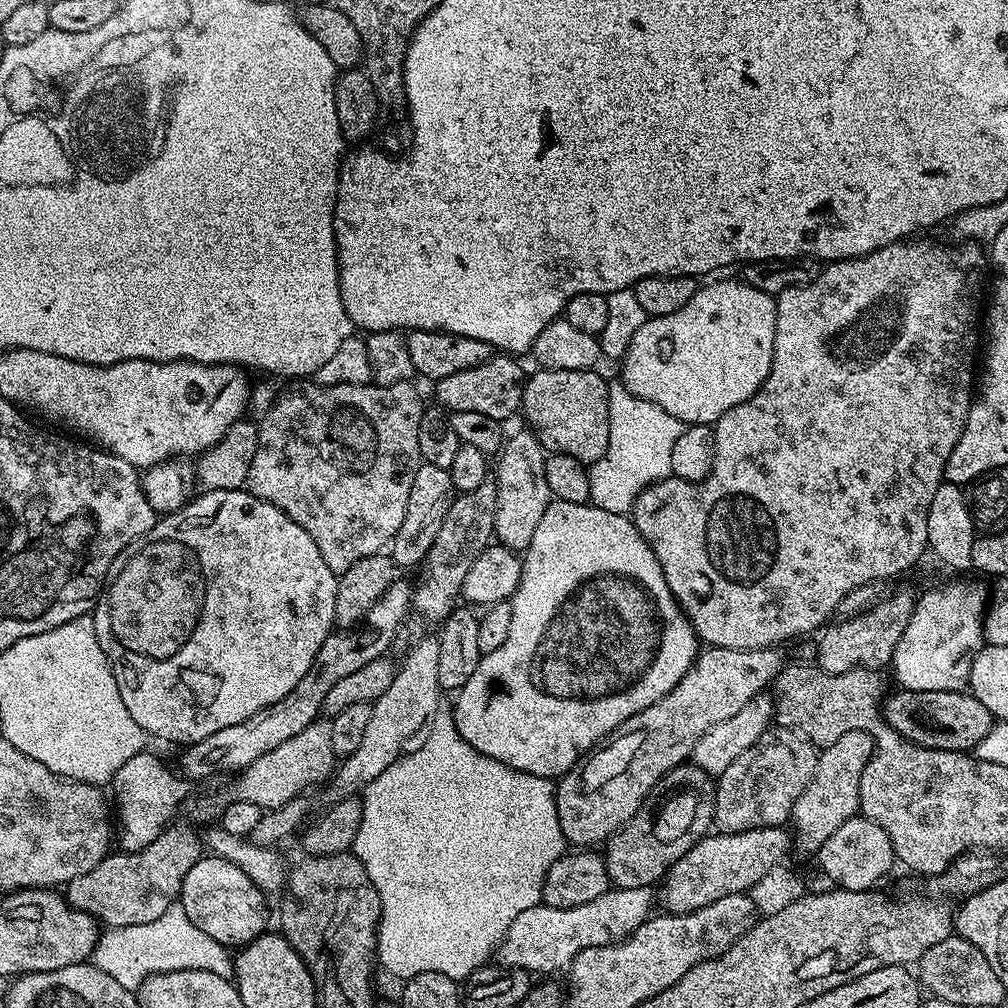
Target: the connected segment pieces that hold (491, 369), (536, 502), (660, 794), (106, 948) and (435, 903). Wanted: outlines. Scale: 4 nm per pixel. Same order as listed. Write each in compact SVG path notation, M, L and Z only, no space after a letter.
M496 354L482 366L474 366L474 370L458 370L458 374L450 374L435 381L435 403L449 413L469 411L506 422L515 412L517 415L521 411L520 403L524 393L526 372L520 369L520 364L516 360L519 359L508 354Z
M526 428L503 441L494 464L494 479L498 490L495 507L495 539L515 552L525 551L538 528L539 519L552 501L549 483L546 482L547 453L541 442Z
M691 762L671 768L656 783L655 791L641 808L613 836L608 837L602 855L609 881L617 888L652 888L657 882L663 881L668 868L674 866L674 862L678 862L678 858L682 858L686 850L690 850L704 836L709 835L715 818L716 785L713 777L706 775L700 767Z
M178 902L170 905L166 914L162 914L162 918L154 918L154 922L107 929L97 940L90 963L98 970L102 970L102 974L110 974L110 978L114 978L114 982L119 982L122 986L133 990L139 989L146 977L159 972L193 968L194 970L210 970L214 974L226 977L231 977L234 972L233 953L225 945L214 942L214 938L210 938L210 934L198 930L198 926L194 926L194 922L190 922L190 918L186 918L186 910L182 910L182 906Z
M441 710L436 713L436 724L430 726L430 738L426 738L418 750L405 752L401 760L394 762L394 766L386 766L386 770L382 770L382 774L378 774L378 778L374 778L374 782L370 782L362 793L362 826L358 826L358 834L350 851L360 859L362 866L366 866L366 874L370 882L374 882L374 890L378 890L380 925L376 931L376 959L379 967L397 976L400 982L427 972L446 974L446 978L464 982L477 968L483 968L489 963L488 955L491 952L493 955L499 949L500 941L508 933L510 922L514 922L522 910L530 910L535 904L541 903L546 874L550 866L554 866L554 862L565 855L566 841L558 822L556 789L557 785L547 776L514 770L474 750L474 746L467 744L462 734L458 734L451 711Z

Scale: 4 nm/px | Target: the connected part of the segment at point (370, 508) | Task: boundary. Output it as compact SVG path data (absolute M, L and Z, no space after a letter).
M296 382L293 388L288 388L268 408L268 413L258 420L260 433L258 434L258 454L254 454L254 462L250 462L250 474L246 485L247 491L260 500L278 506L310 538L314 538L314 546L318 546L318 554L326 561L326 566L337 574L350 570L354 562L362 558L370 558L383 553L391 545L398 534L398 526L402 526L402 518L406 518L406 501L410 498L410 486L414 482L414 474L422 463L418 450L418 422L422 422L422 414L426 407L425 401L420 401L416 393L416 384L339 384L338 386L324 386L315 382Z

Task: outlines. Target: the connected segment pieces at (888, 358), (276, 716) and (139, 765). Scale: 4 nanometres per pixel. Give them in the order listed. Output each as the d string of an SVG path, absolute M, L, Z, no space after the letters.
M905 238L905 239L902 239L902 240L900 240L900 241L899 241L899 242L897 242L897 243L896 243L896 244L887 244L887 245L886 245L886 246L882 246L882 247L881 247L881 248L879 248L879 249L878 249L878 250L874 250L874 251L873 251L873 252L871 252L871 253L870 253L870 254L866 254L866 255L865 255L865 256L859 256L859 257L858 257L858 258L850 258L850 259L849 259L849 260L833 260L833 261L831 261L831 262L828 262L828 263L825 263L825 264L824 264L824 265L823 265L823 268L822 268L822 270L821 270L821 272L820 272L820 273L819 273L819 274L818 274L818 278L814 278L814 282L810 282L810 283L809 283L809 284L803 284L803 285L802 285L802 286L794 286L794 287L793 287L793 288L791 288L791 289L790 289L790 290L782 290L782 294L781 294L781 295L780 295L780 296L778 296L778 297L775 297L775 301L776 301L776 329L775 329L775 330L774 330L774 358L773 358L773 359L772 359L772 365L771 365L771 366L770 366L770 374L769 374L769 375L768 375L768 377L767 377L767 378L766 378L766 382L762 382L762 386L761 386L761 387L760 387L760 389L758 389L758 390L757 390L757 391L756 391L756 393L755 393L755 394L753 394L753 395L752 395L752 396L751 396L751 397L750 397L750 398L746 398L746 402L742 402L742 403L741 403L741 404L739 404L739 405L738 405L738 406L734 406L734 410L726 410L726 414L722 414L722 418L718 418L718 419L717 419L717 420L716 420L716 422L715 422L715 425L714 425L714 427L715 427L715 429L716 429L716 433L715 433L715 434L714 434L714 462L713 462L713 463L712 463L712 469L711 469L711 470L710 470L710 474L709 474L709 475L708 475L708 477L706 477L706 479L705 479L705 480L700 480L700 481L698 481L698 483L697 483L697 484L695 484L695 483L694 483L694 482L686 482L686 481L685 481L685 480L677 480L677 479L675 479L675 478L669 478L669 479L667 479L667 480L658 480L658 481L656 481L656 483L654 483L654 484L652 484L652 485L651 485L651 486L650 486L650 487L648 487L648 488L643 488L643 490L642 490L642 491L641 491L641 492L640 492L640 496L639 496L639 497L638 497L638 499L637 499L637 500L636 500L636 503L635 503L635 504L633 504L633 506L632 506L632 510L631 510L631 513L630 513L630 519L631 519L631 522L632 522L632 524L633 524L633 525L634 525L634 526L635 526L635 528L637 528L637 530L639 530L639 532L640 532L640 533L641 533L641 534L642 534L642 538L643 538L643 539L644 539L644 541L646 541L646 543L647 543L647 544L649 544L649 545L650 545L650 546L651 546L651 547L652 547L652 549L653 549L653 550L654 550L654 554L655 554L655 555L656 555L656 557L657 557L657 558L658 558L658 562L659 562L659 563L660 563L660 565L661 565L661 566L662 566L662 574L663 574L663 575L664 575L664 577L665 577L665 578L666 578L666 582L667 582L667 583L668 583L668 585L669 585L669 586L670 586L670 590L671 590L671 591L672 591L672 593L673 593L673 594L674 594L674 598L675 598L675 599L676 599L676 601L678 601L678 602L679 602L679 604L680 604L680 607L681 607L681 608L683 608L683 610L684 610L684 615L685 615L685 616L687 616L687 617L688 617L688 620L689 620L689 622L690 622L690 623L691 623L691 624L692 624L692 629L694 629L694 631L696 631L696 634L697 634L697 637L699 637L699 639L700 639L700 640L701 640L701 641L703 641L703 643L704 643L704 644L705 644L705 645L708 645L708 646L711 646L711 647L713 647L713 648L729 648L729 649L730 649L730 650L750 650L750 649L751 649L751 648L775 648L775 647L777 647L777 646L780 646L780 645L783 645L783 643L782 643L782 642L783 642L783 640L792 640L792 639L794 639L794 638L795 638L795 636L804 636L804 635L806 635L806 634L807 634L807 632L812 632L812 631L814 631L814 632L813 632L813 633L815 633L815 632L816 632L816 631L817 631L817 630L820 630L820 629L823 629L823 628L824 628L824 627L825 627L825 625L827 625L827 624L828 624L828 623L829 623L829 621L831 621L831 620L832 620L832 619L833 619L833 617L832 617L832 618L831 618L831 616L832 616L832 612L833 612L833 616L834 616L834 613L835 613L835 612L836 612L836 611L837 611L837 609L839 609L839 606L840 606L840 603L841 603L841 602L842 602L842 598L846 598L846 594L850 594L850 590L858 590L858 586L866 586L866 585L867 585L867 584L874 584L874 583L877 583L877 582L888 582L888 579L890 579L890 578L891 578L891 576L900 576L900 575L902 575L902 574L903 574L903 572L904 572L904 571L906 571L906 570L907 570L907 568L912 568L912 567L914 567L914 566L915 566L915 564L916 564L916 563L918 563L918 562L919 562L919 560L920 560L920 555L922 555L922 554L923 554L923 552L926 552L926 549L927 549L927 548L928 548L928 547L929 547L929 545L928 545L928 540L927 540L927 515L928 515L928 513L929 513L929 509L930 509L930 502L932 502L932 501L933 501L933 497L934 497L934 492L935 492L935 491L936 491L936 490L938 490L938 488L939 488L939 486L940 486L940 484L943 484L943 483L944 483L944 482L945 482L945 479L944 479L944 471L945 471L945 470L946 470L946 462L947 462L947 461L948 461L948 459L949 459L949 458L950 458L950 450L954 450L954 446L958 446L958 438L962 438L962 430L963 430L963 429L964 429L964 427L965 427L965 426L966 426L966 418L967 418L967 417L968 417L968 412L969 412L969 411L970 411L970 410L971 410L971 409L972 409L972 402L973 402L973 399L974 399L974 368L973 368L973 372L972 372L972 363L974 363L974 362L975 362L975 360L976 360L976 363L977 363L977 360L978 360L978 340L977 340L977 344L976 344L976 323L978 323L978 322L979 322L979 320L980 320L980 323L981 323L981 320L982 320L982 312L981 312L981 309L980 309L980 312L979 312L979 310L978 310L978 309L976 309L976 303L978 303L978 302L979 302L979 300L980 300L980 295L982 295L982 294L983 294L983 292L984 292L984 295L985 295L985 292L986 292L986 280L985 280L985 284L984 284L984 264L985 264L985 268L986 268L986 252L985 252L985 249L984 249L984 252L983 252L983 250L982 250L982 249L980 249L980 248L983 248L983 247L981 247L981 245L980 245L980 244L979 244L979 243L976 243L976 242L960 242L960 243L957 243L957 244L956 244L956 245L955 245L955 246L956 246L956 247L957 247L957 248L951 248L951 246L950 246L950 245L948 245L948 244L935 244L935 242L934 242L934 241L932 241L932 240L920 240L920 239L924 239L924 238Z
M403 578L393 580L386 594L370 606L359 624L347 630L333 631L326 642L322 642L322 650L318 650L310 670L306 670L302 682L298 682L286 698L258 710L258 714L250 714L250 718L246 718L246 722L238 722L238 726L226 726L226 730L218 730L218 734L210 734L210 738L187 745L181 751L184 753L180 756L179 771L192 782L216 776L219 772L239 774L246 766L258 762L266 750L274 750L280 743L294 738L294 734L302 734L302 730L306 730L306 726L313 724L323 713L326 694L340 679L354 674L354 670L362 670L366 662L381 659L391 649L394 638L409 619L413 591L413 585L407 584Z
M139 752L129 761L120 764L110 781L120 814L118 846L120 844L119 849L123 852L137 853L138 850L150 846L171 823L170 818L186 796L187 781L174 770L173 773L166 768L161 760L150 752Z

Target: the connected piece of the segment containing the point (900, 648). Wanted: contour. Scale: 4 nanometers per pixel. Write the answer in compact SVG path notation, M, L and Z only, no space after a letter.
M976 580L952 582L916 596L914 614L910 614L910 622L906 622L906 630L898 638L898 646L894 646L890 665L901 689L959 692L968 688L972 660L986 644L983 618L987 600L987 590Z

